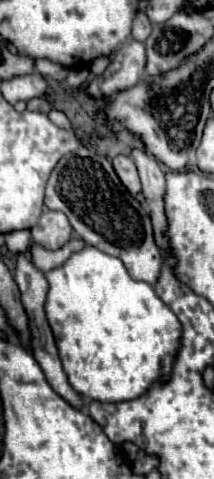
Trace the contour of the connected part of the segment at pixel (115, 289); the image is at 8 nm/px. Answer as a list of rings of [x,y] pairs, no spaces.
[[[84,246],[62,266],[46,272],[44,276],[50,284],[44,304],[46,318],[70,386],[80,396],[100,402],[124,402],[138,398],[156,378],[166,380],[170,376],[170,366],[180,344],[180,322],[174,312],[156,296],[150,284],[130,278],[120,258],[108,256],[94,246]]]

